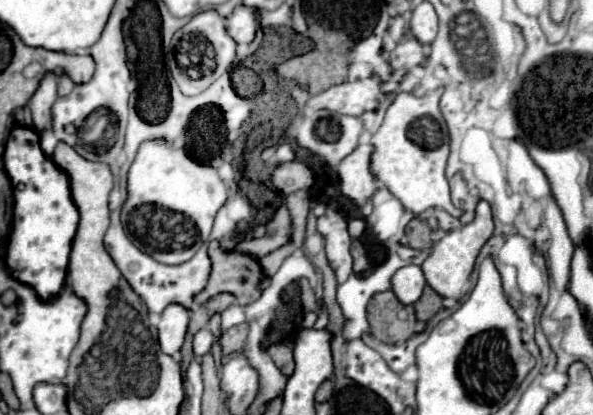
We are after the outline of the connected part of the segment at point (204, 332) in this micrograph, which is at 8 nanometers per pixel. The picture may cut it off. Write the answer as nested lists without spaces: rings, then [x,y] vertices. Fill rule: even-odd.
[[[201,329],[195,333],[193,337],[193,353],[197,357],[205,355],[207,351],[211,351],[211,343],[213,343],[213,335],[209,333],[209,329]]]

